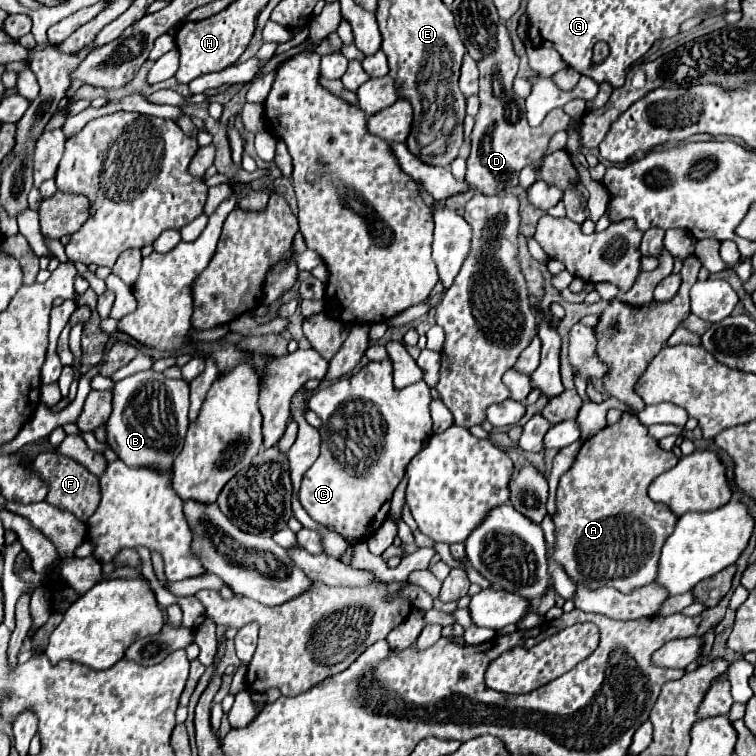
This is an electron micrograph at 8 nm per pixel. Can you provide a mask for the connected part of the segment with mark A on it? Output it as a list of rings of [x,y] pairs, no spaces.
[[[624,412],[620,422],[602,428],[596,436],[588,438],[574,464],[560,476],[556,490],[556,552],[554,560],[564,566],[574,582],[582,582],[596,590],[600,586],[612,586],[622,592],[630,592],[638,586],[646,586],[656,580],[656,566],[660,550],[666,538],[672,534],[678,516],[672,514],[664,504],[656,504],[648,498],[648,486],[654,478],[676,466],[678,458],[658,446],[658,440],[648,436],[648,428],[640,424],[636,414]]]

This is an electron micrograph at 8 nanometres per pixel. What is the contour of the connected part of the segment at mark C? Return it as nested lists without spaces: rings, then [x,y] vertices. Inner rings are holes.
[[[390,358],[382,362],[368,362],[358,374],[350,378],[340,378],[338,382],[316,390],[308,400],[308,406],[324,420],[324,426],[320,430],[322,446],[320,446],[318,460],[306,470],[300,486],[300,502],[304,510],[310,514],[310,518],[320,524],[328,524],[336,528],[340,534],[348,538],[368,538],[374,530],[378,530],[390,512],[392,492],[398,486],[398,482],[404,478],[404,466],[412,460],[414,454],[420,452],[424,440],[430,438],[430,430],[432,430],[430,402],[432,402],[432,392],[424,380],[414,382],[402,390],[396,390],[392,386]],[[362,408],[370,408],[370,410],[374,408],[376,416],[380,416],[378,448],[376,444],[366,440],[364,424],[368,424],[366,422],[368,416],[362,416]]]

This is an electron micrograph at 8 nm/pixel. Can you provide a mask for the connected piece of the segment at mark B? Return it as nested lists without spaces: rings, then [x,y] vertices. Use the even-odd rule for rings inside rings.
[[[146,370],[146,372],[138,372],[130,378],[116,382],[112,394],[114,394],[112,414],[110,414],[108,422],[104,424],[106,444],[128,466],[154,466],[160,470],[170,468],[182,450],[184,436],[188,430],[188,382],[170,380],[164,374],[158,374],[154,370]]]

